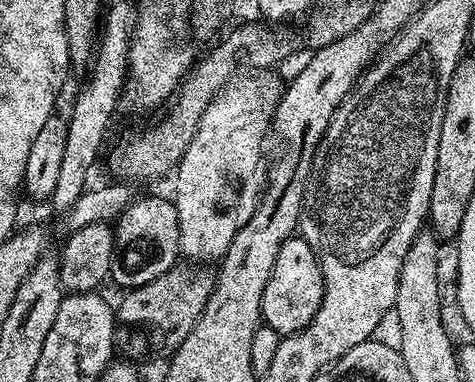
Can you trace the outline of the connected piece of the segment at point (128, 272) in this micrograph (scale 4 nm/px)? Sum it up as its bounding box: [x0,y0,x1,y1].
[110,196,180,290]

